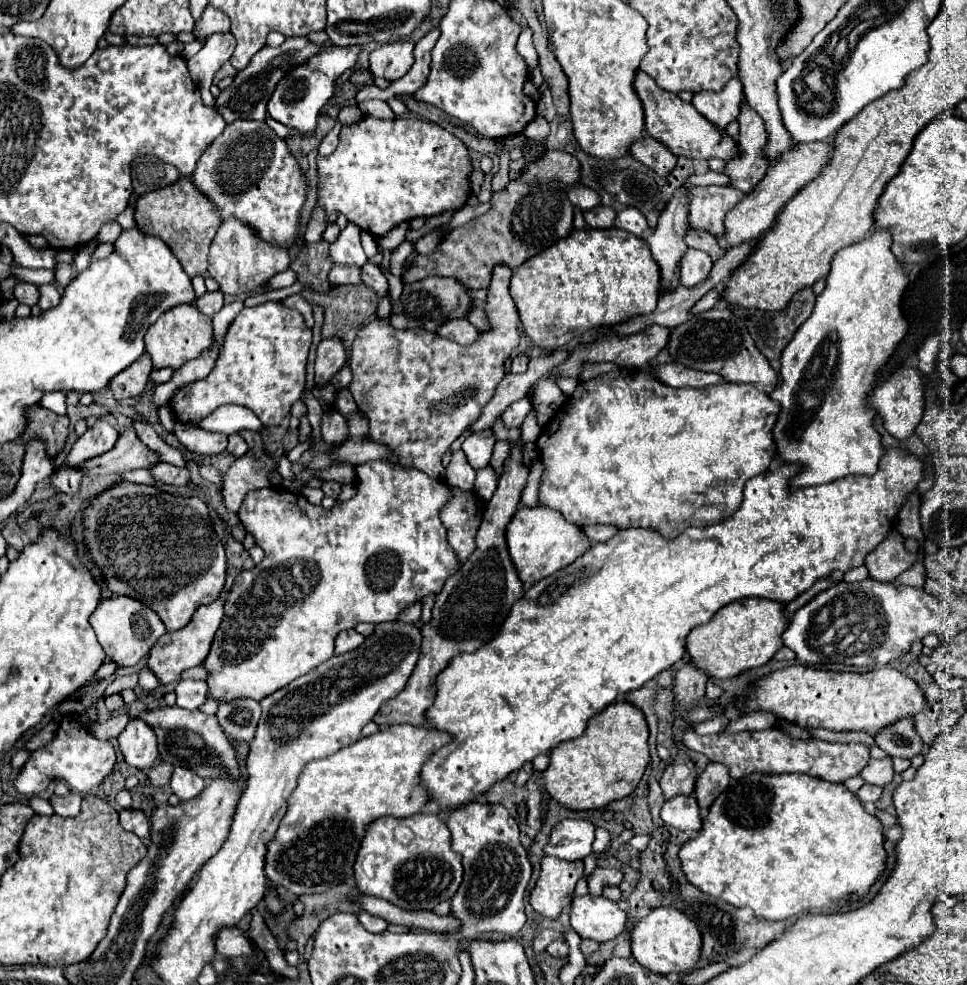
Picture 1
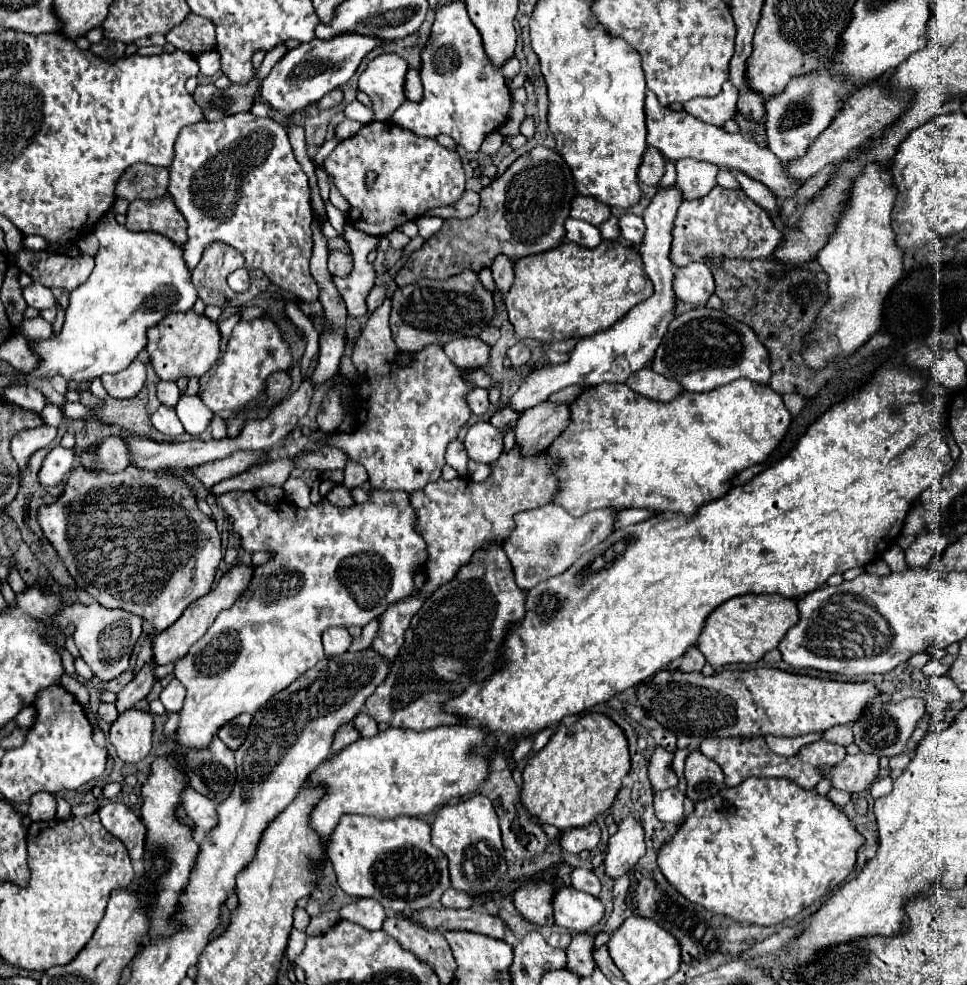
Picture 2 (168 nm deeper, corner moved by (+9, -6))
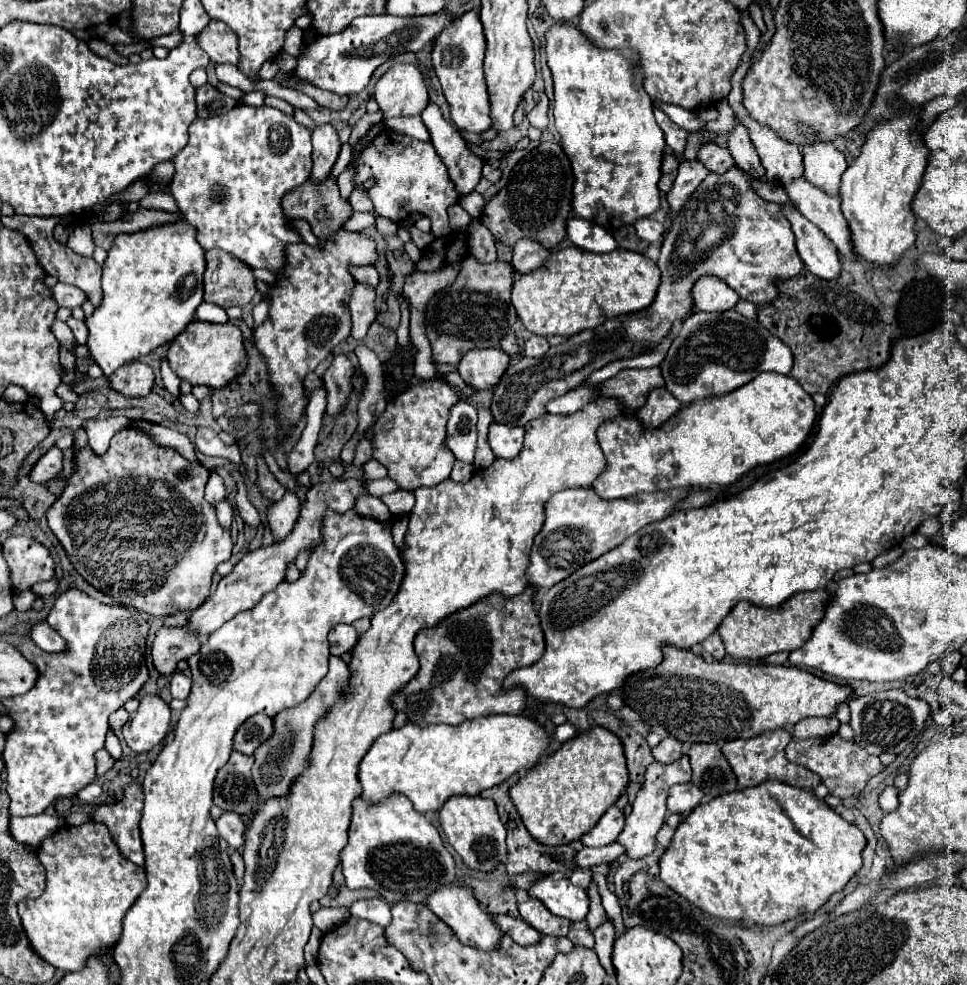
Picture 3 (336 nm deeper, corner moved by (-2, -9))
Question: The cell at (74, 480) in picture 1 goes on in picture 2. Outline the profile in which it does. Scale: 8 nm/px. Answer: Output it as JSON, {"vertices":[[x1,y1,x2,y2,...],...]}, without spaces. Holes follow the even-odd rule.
{"vertices":[[120,436,104,440,94,452,86,450,80,458,80,464,92,472,116,474,128,466,128,450]]}

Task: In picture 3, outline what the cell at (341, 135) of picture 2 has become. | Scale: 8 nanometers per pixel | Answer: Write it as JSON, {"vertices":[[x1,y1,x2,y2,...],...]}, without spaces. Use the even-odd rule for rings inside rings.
{"vertices":[[395,63,375,85,373,97,385,119,421,115,429,103,427,85,415,65]]}

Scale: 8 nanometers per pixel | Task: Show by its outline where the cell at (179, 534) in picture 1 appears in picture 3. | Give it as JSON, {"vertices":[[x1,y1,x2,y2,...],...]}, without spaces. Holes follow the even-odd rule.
{"vertices":[[137,427,115,433,105,455,95,455,89,447,75,447,73,461,73,475,67,479,59,499,47,509,47,523,79,575,109,597,113,597,113,587,117,587,121,605,155,617,197,609,209,597,211,577,217,565,229,561,233,549,229,531,225,531,215,517,215,507,203,499,207,469,203,465,191,465,171,447,157,445],[185,469,191,475,179,479,177,473]]}

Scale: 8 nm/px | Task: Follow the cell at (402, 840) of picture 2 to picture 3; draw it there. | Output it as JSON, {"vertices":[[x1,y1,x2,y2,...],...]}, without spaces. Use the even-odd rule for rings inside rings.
{"vertices":[[391,793,379,803,367,803,363,797,353,801,349,843,341,849,339,857,349,889,375,889,387,903,425,903,433,889,457,879,455,861,443,847,437,829,401,793]]}

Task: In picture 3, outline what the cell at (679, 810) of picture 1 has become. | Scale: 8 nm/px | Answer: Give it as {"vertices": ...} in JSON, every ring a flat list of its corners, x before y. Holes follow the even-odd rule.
{"vertices":[[681,783,681,785,673,785,669,791,669,801,667,807,671,813,691,813,703,799,701,789,697,789,693,783]]}

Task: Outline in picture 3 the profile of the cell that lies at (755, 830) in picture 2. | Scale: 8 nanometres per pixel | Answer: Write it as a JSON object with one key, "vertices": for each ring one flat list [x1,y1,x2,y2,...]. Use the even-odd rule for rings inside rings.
{"vertices":[[767,781,697,805,675,829,671,845,659,859,659,869,665,885,713,917,779,925,801,913,815,913,833,893,841,891,861,869,863,847,865,835,811,791]]}

